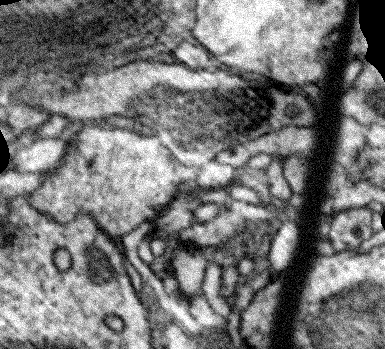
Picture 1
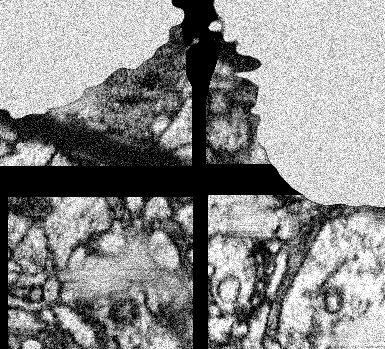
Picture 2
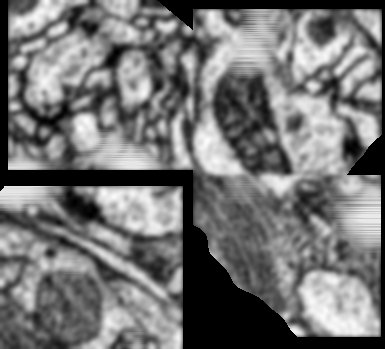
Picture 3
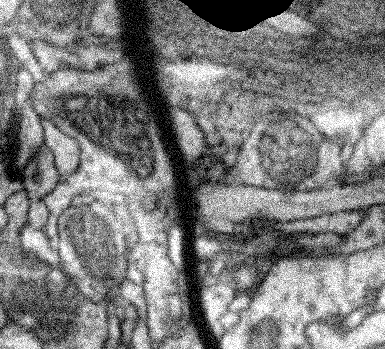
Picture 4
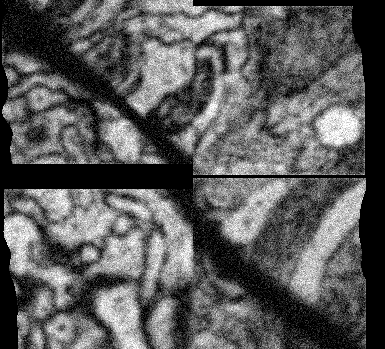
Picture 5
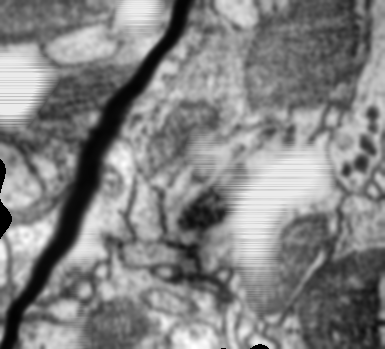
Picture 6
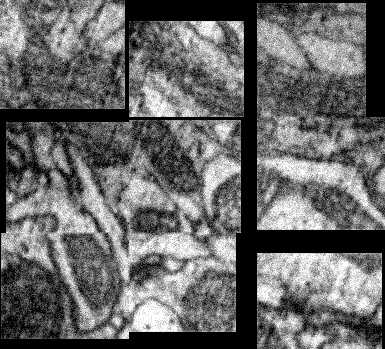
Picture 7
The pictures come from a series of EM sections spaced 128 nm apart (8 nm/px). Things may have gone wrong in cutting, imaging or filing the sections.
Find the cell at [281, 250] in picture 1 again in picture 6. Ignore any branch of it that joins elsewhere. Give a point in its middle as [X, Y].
[154, 255]

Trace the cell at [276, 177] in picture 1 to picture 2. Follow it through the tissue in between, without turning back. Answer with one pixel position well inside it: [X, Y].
[157, 207]

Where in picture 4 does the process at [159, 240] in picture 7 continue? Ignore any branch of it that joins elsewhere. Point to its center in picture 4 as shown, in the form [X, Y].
[132, 143]

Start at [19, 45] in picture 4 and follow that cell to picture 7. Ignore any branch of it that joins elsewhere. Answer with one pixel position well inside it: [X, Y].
[79, 243]

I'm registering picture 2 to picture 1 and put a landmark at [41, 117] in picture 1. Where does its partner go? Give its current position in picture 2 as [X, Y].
[141, 117]

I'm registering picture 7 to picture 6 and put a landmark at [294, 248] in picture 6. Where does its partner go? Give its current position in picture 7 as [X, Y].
[78, 242]

